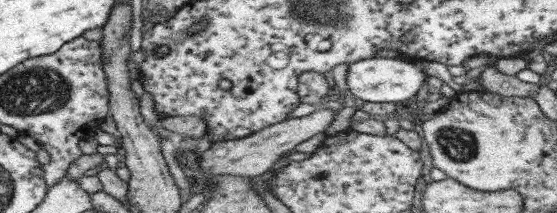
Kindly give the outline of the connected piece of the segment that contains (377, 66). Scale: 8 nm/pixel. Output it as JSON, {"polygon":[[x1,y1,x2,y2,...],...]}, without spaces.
{"polygon":[[372,57,349,64,346,71,346,88,354,97,366,102,393,103,413,100,424,83,424,75,416,64,404,57]]}

